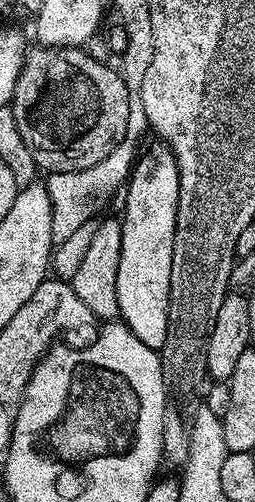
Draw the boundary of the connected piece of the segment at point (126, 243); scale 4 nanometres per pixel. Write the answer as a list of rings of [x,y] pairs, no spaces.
[[[156,143],[153,149],[139,154],[126,182],[128,194],[124,197],[124,215],[121,225],[121,257],[117,269],[117,301],[119,320],[134,336],[146,343],[149,351],[158,351],[166,343],[168,304],[170,303],[170,267],[174,255],[174,231],[176,230],[176,204],[178,203],[178,167],[168,146]]]

